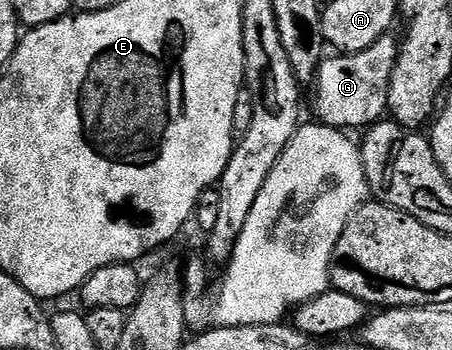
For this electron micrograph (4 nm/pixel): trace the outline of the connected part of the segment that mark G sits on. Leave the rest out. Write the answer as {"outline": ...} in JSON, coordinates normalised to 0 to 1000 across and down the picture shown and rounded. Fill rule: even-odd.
{"outline":[[[861,94],[850,100],[819,140],[801,140],[777,151],[743,151],[732,163],[719,166],[710,177],[704,209],[695,229],[690,260],[690,306],[699,314],[697,337],[715,351],[719,363],[750,363],[772,369],[770,363],[796,363],[812,369],[827,351],[843,349],[852,337],[858,311],[858,246],[863,220],[872,209],[876,166],[885,149],[885,126],[878,103]]]}

